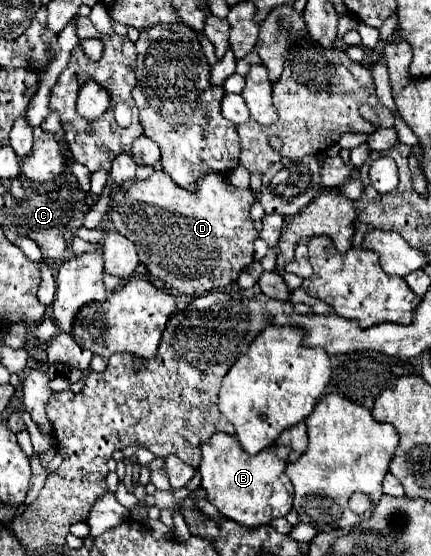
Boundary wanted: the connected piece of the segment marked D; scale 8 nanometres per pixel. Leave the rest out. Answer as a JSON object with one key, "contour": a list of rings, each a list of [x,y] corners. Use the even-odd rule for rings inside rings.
{"contour":[[[159,170],[149,178],[133,184],[127,192],[119,188],[115,194],[111,194],[111,198],[111,220],[115,230],[135,244],[139,262],[149,270],[149,274],[165,282],[165,286],[171,290],[189,296],[201,296],[205,292],[225,288],[237,282],[239,272],[253,262],[253,242],[257,232],[249,208],[255,202],[255,194],[249,188],[241,190],[231,186],[223,174],[203,176],[197,192],[187,192],[173,184],[173,180],[169,180],[163,170]]]}

